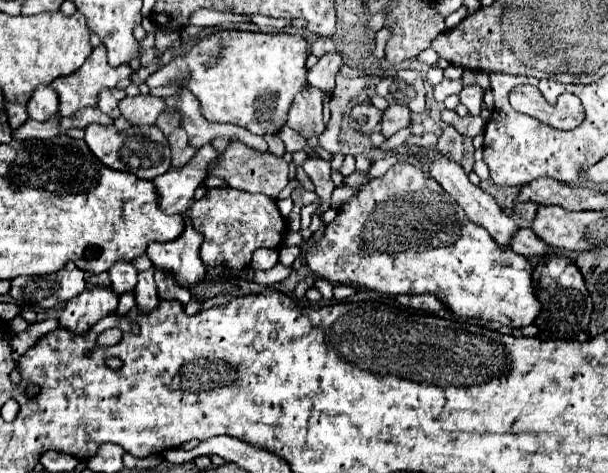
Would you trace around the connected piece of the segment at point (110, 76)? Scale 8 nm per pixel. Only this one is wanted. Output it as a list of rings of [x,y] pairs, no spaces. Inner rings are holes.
[[[104,45],[94,47],[86,63],[72,75],[58,77],[52,87],[60,95],[60,115],[70,117],[74,111],[84,107],[96,107],[98,93],[106,87],[116,87],[120,79],[128,78],[132,73],[129,64],[110,67],[106,61]]]

